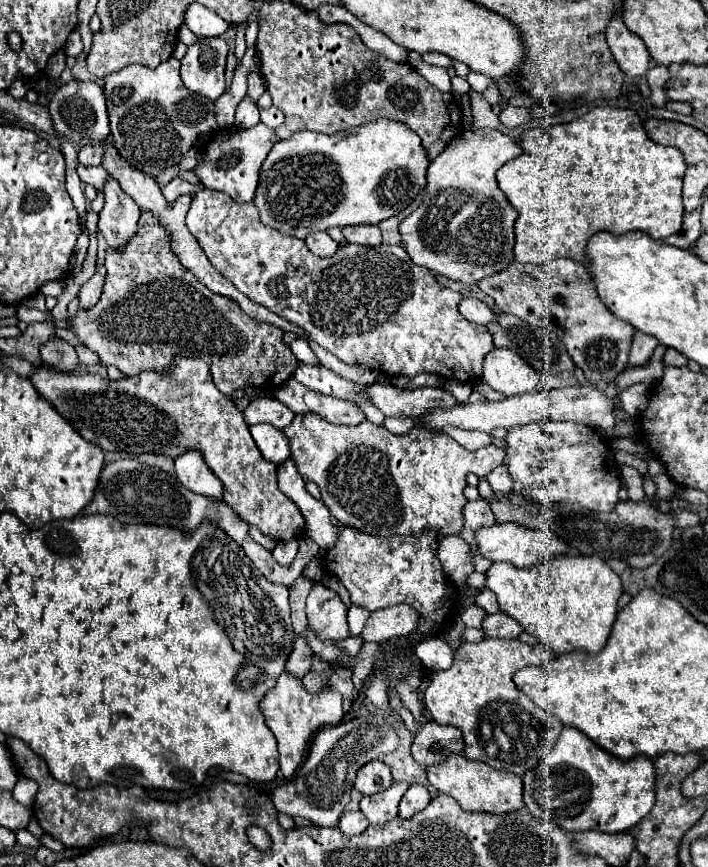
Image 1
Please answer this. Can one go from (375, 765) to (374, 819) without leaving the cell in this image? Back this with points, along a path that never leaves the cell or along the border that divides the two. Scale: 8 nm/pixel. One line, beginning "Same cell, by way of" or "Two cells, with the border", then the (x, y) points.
Two cells, with the border (363, 795), (381, 793), (381, 791), (388, 789), (394, 782)

